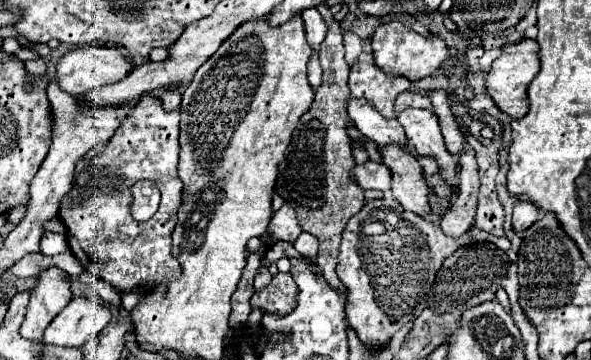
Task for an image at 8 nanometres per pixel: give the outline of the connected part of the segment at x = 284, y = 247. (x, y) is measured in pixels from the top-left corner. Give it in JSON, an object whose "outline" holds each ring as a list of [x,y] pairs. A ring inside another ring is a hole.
{"outline":[[[277,241],[273,243],[267,253],[265,253],[265,265],[269,267],[271,263],[277,263],[281,257],[287,257],[287,259],[303,259],[303,255],[299,255],[293,247],[293,243],[287,243],[287,241]]]}

